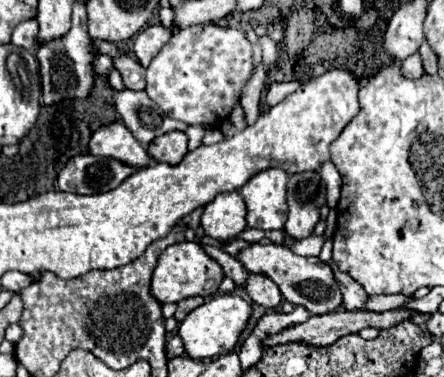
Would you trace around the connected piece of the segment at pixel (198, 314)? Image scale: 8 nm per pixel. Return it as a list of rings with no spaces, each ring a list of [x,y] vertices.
[[[218,294],[206,300],[202,306],[198,306],[186,316],[186,320],[178,330],[186,354],[196,360],[204,360],[204,358],[214,358],[232,352],[250,320],[250,314],[252,314],[252,304],[238,294]]]

